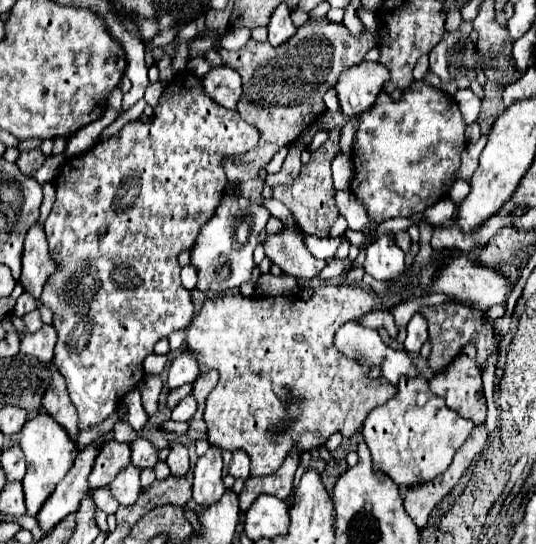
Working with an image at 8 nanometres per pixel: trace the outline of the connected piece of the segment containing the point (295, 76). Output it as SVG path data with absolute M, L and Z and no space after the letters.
M310 18L290 40L284 42L284 46L250 40L238 52L220 48L218 54L224 64L234 66L234 70L242 76L238 114L260 130L260 142L252 152L224 158L222 168L228 180L246 182L256 178L258 170L272 160L278 148L292 144L320 114L324 114L324 92L338 82L338 74L342 74L342 70L350 70L350 66L362 62L364 54L372 46L376 46L376 40L368 30L364 30L360 38L354 38L344 24L330 22L328 18Z

